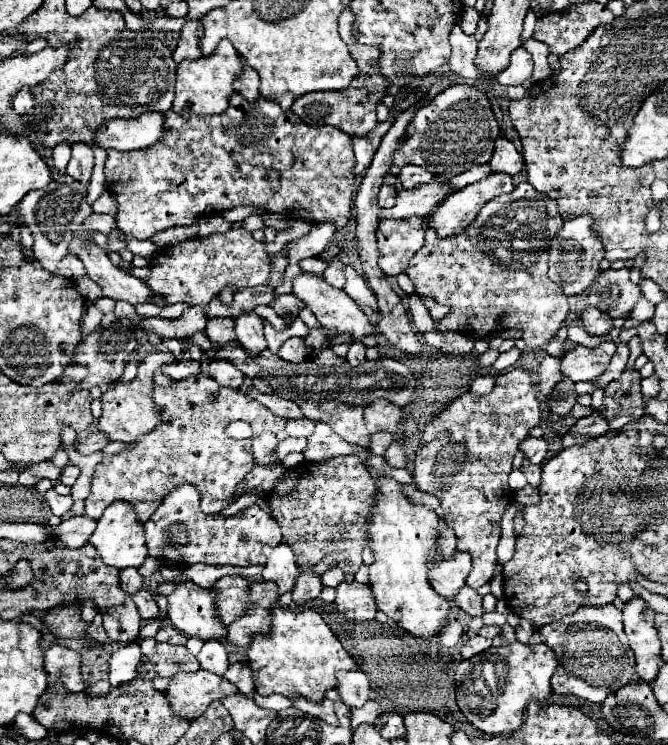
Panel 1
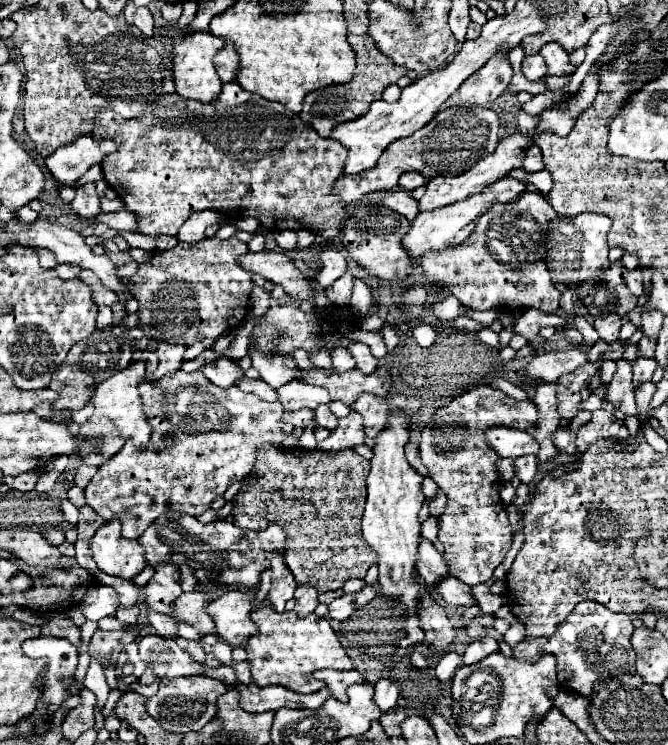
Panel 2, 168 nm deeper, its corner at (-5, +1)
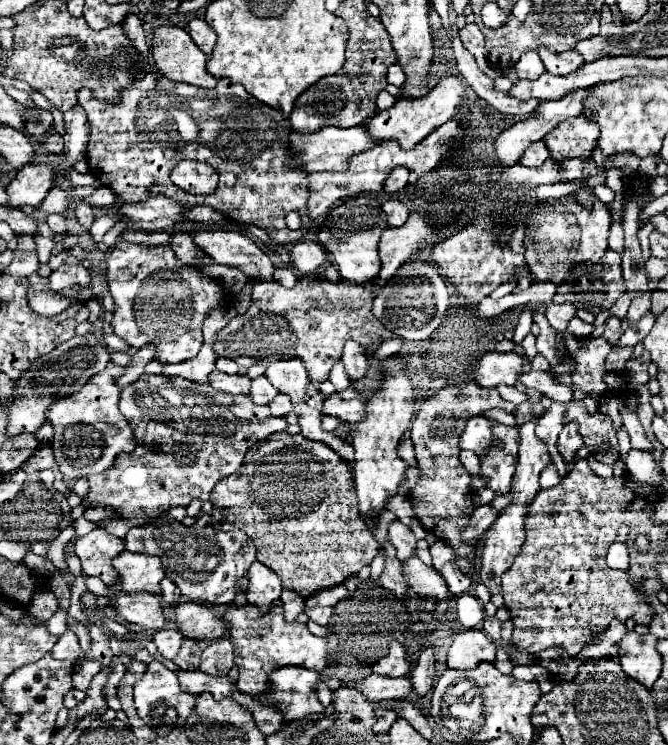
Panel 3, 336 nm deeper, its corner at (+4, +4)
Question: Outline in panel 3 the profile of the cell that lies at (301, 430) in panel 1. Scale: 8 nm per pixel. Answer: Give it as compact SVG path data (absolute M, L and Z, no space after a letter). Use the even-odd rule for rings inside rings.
M278 393L278 399L274 399L274 403L270 403L270 411L276 417L284 417L284 415L288 415L292 411L292 403L290 403L290 399L286 395Z

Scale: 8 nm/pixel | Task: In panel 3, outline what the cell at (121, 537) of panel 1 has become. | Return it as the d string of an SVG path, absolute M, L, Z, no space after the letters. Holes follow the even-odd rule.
M94 529L74 541L74 553L80 557L82 569L88 575L100 577L106 585L114 585L120 575L112 565L112 559L124 551L124 541L108 535L102 529Z

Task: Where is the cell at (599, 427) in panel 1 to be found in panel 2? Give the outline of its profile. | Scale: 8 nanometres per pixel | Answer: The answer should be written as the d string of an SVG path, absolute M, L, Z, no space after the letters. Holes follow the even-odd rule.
M599 410L593 412L595 418L591 418L579 432L577 432L576 446L579 453L585 452L588 447L603 438L627 438L627 426L617 420L613 414Z

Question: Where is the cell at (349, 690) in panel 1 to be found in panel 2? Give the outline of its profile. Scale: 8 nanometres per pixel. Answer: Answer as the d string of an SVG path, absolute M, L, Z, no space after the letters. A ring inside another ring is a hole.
M315 670L315 678L325 682L325 686L329 688L331 696L339 702L347 702L347 694L345 690L351 684L361 684L365 682L363 676L357 670L349 670L349 672L339 672L339 670Z

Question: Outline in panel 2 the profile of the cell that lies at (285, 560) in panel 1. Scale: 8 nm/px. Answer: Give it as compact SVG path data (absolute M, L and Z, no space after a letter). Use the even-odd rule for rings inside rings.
M271 552L267 554L267 560L271 564L273 580L271 580L271 590L269 590L269 602L277 612L285 612L285 602L293 598L293 592L297 588L297 582L289 568L283 562L281 552Z

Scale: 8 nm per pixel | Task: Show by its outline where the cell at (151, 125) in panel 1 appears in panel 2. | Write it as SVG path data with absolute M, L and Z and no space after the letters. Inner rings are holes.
M83 134L73 144L61 146L55 154L47 156L45 166L57 186L71 186L93 164L99 164L103 156L115 152L115 148L117 144L111 140L95 140L91 134Z

